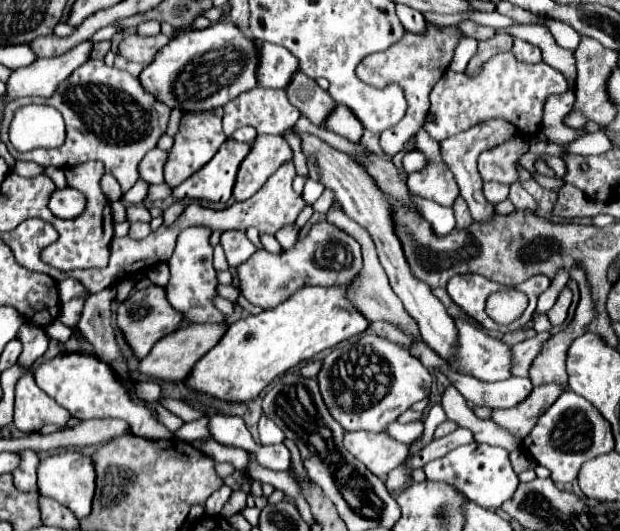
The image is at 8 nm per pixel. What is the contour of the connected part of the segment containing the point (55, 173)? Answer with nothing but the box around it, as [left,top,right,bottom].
[45,166,67,188]

